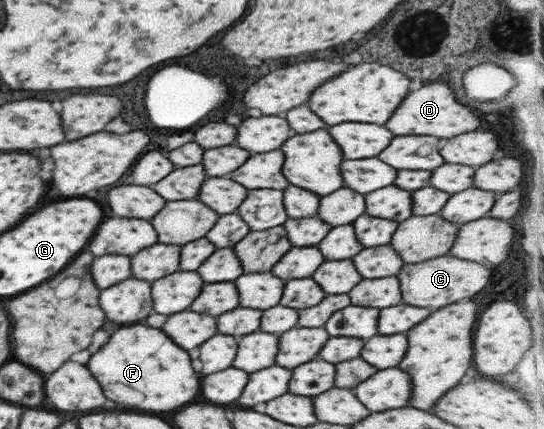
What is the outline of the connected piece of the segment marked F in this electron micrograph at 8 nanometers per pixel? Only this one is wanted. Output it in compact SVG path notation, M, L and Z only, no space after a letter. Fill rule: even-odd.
M144 325L116 329L86 367L100 383L104 397L126 409L172 411L190 403L198 393L198 375L192 371L188 355L162 331Z

